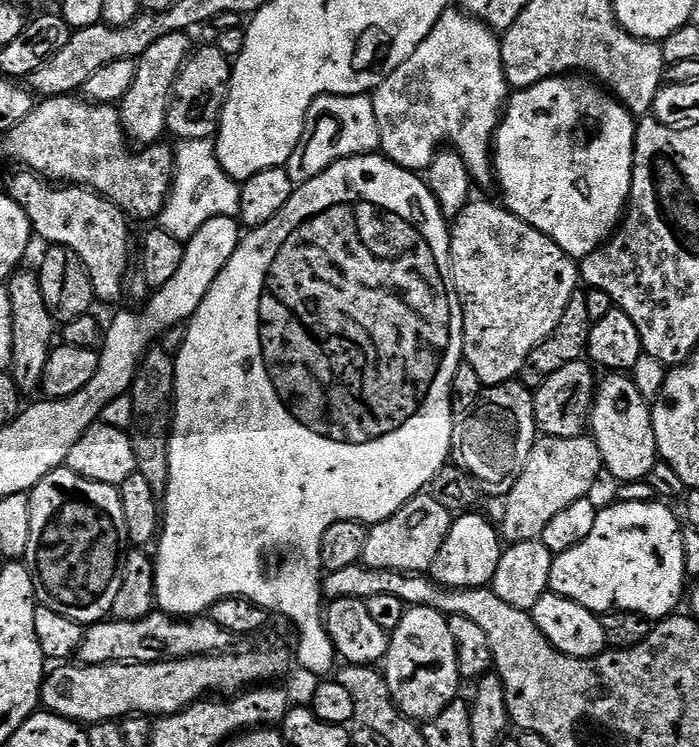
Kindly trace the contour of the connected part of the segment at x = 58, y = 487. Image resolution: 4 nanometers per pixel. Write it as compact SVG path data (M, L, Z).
M67 466L54 469L52 473L46 474L46 478L38 481L32 487L30 493L30 546L26 550L24 560L34 578L34 590L36 591L39 607L54 610L54 614L62 614L66 618L85 626L98 624L105 619L112 611L112 604L108 601L108 592L113 591L114 585L118 580L117 569L112 569L112 559L116 556L116 528L118 532L118 526L123 525L123 523L120 489L115 484L103 484L102 482L87 480L82 478L77 472L71 472Z

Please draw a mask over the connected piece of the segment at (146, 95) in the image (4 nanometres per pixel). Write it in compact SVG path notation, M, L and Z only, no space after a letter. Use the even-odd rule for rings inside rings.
M175 32L166 34L166 38L158 38L146 54L135 61L136 73L133 85L118 104L120 124L124 128L125 137L136 146L156 146L160 139L168 132L168 104L172 100L172 85L176 82L176 76L184 67L185 60L190 55L188 48L187 32ZM136 143L136 144L135 144Z

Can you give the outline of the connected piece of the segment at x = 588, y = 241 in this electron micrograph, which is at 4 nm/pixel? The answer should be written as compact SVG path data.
M553 76L552 79L543 80L529 88L513 91L503 109L500 122L496 125L496 134L492 137L490 149L490 164L494 169L494 176L496 172L497 182L500 183L500 192L504 195L503 207L507 208L509 212L513 212L518 218L525 220L530 226L534 226L542 234L550 237L568 256L583 258L596 251L613 235L612 224L619 225L621 223L626 212L626 201L632 195L632 163L636 145L633 133L630 131L630 124L628 128L628 120L630 121L629 113L619 100L609 95L603 87L584 78Z

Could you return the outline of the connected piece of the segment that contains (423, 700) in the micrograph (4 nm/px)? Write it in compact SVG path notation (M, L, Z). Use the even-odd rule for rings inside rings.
M409 607L390 632L388 654L382 661L384 681L400 713L417 722L433 720L461 695L460 659L448 621L449 617L433 608Z

